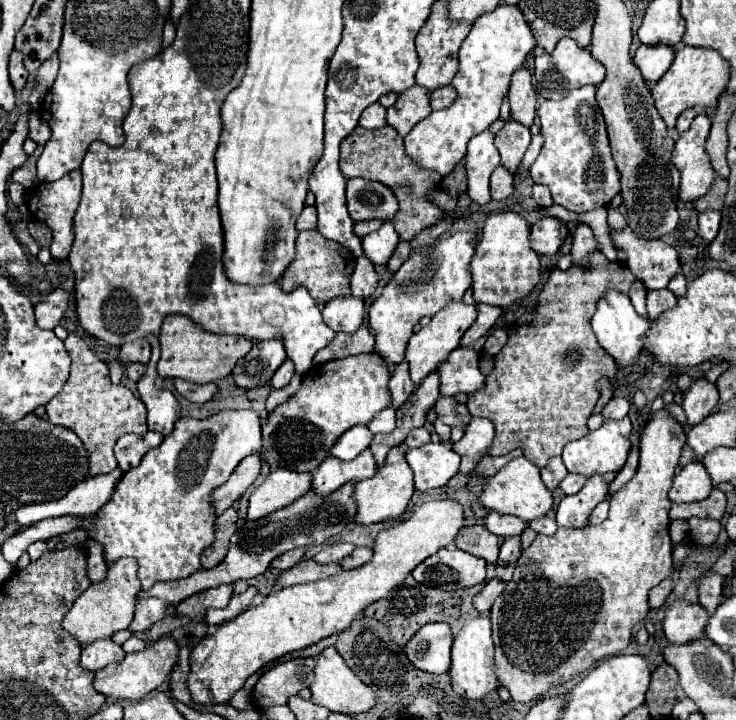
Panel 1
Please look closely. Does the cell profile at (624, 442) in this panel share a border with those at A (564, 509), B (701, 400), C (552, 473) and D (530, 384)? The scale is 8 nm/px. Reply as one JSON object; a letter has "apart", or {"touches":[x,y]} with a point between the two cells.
{"A":{"touches":[595,474]},"B":"apart","C":{"touches":[564,464]},"D":{"touches":[573,440]}}

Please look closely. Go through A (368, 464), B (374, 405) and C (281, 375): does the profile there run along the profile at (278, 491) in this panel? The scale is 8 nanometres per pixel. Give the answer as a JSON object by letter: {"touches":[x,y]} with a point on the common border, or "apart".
{"A":{"touches":[311,481]},"B":{"touches":[292,469]},"C":"apart"}

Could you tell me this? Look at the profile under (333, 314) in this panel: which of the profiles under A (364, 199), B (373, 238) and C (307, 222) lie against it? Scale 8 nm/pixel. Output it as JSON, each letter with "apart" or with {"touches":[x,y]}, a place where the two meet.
{"A":"apart","B":"apart","C":"apart"}

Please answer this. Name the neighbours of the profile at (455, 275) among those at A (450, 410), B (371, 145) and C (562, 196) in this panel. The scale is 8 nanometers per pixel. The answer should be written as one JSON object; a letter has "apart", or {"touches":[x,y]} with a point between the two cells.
{"A":"apart","B":{"touches":[426,227]},"C":"apart"}

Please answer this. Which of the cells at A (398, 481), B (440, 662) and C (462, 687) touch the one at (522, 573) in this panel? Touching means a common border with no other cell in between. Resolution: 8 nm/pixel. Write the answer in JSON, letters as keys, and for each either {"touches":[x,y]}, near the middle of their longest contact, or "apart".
{"A":"apart","B":"apart","C":{"touches":[494,650]}}

